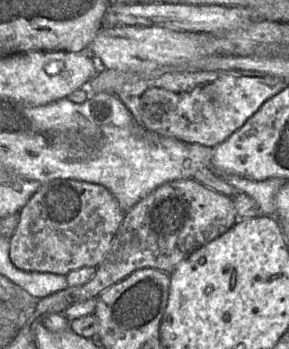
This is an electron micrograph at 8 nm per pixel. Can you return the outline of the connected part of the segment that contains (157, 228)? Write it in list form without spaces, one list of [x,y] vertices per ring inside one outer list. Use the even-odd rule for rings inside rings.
[[[195,179],[167,182],[125,212],[109,252],[97,266],[90,281],[39,299],[34,317],[63,313],[76,303],[96,298],[139,269],[154,268],[172,273],[192,252],[227,232],[238,220],[231,197],[220,194]]]

